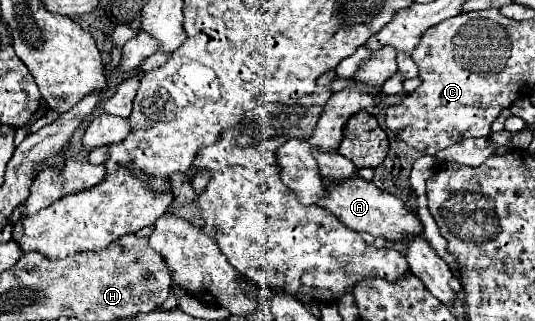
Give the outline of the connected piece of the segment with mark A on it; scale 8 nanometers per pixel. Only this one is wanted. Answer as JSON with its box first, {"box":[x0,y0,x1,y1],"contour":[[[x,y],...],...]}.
{"box":[326,178,424,242],"contour":[[[362,178],[348,180],[348,184],[342,184],[342,188],[332,188],[328,184],[328,200],[326,200],[326,210],[330,210],[342,224],[356,232],[368,232],[374,238],[384,238],[390,242],[404,242],[406,238],[416,238],[422,236],[424,224],[420,222],[418,214],[412,212],[404,200],[380,190],[374,186],[374,182],[366,182]]]}

